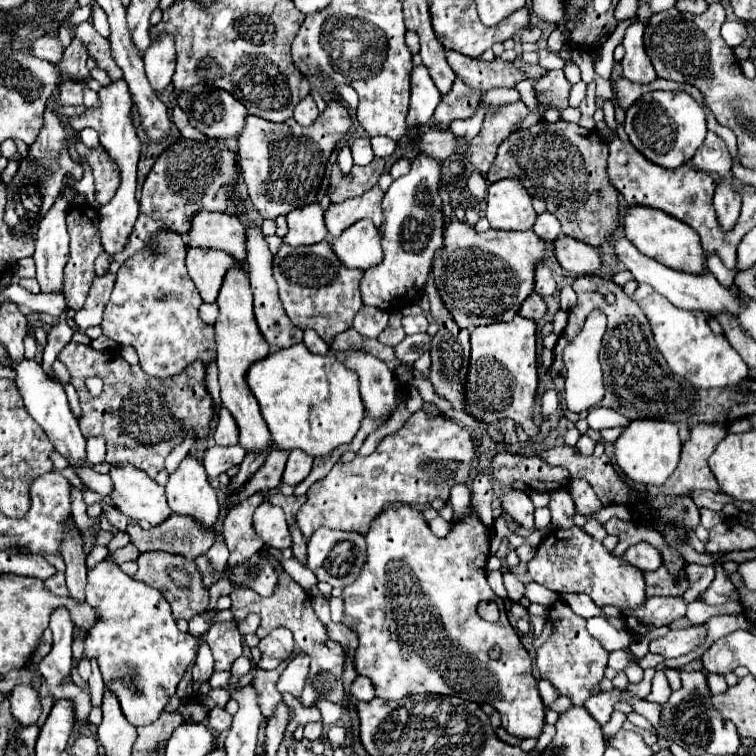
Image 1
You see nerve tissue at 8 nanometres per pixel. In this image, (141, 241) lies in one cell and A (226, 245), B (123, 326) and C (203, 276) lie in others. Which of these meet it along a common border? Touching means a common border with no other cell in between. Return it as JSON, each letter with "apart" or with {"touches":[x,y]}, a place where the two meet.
{"A":{"touches":[208,211]},"B":{"touches":[132,256]},"C":"apart"}

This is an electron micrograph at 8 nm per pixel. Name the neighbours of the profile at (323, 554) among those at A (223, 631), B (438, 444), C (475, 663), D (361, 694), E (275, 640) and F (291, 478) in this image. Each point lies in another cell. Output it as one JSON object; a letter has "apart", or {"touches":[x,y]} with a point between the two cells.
{"A":"apart","B":{"touches":[337,529]},"C":{"touches":[363,565]},"D":"apart","E":"apart","F":"apart"}

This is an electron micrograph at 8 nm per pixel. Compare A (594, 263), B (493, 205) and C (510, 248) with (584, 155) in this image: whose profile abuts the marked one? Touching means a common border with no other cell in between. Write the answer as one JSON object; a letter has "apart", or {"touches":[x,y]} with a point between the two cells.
{"A":{"touches":[579,240]},"B":{"touches":[517,182]},"C":"apart"}

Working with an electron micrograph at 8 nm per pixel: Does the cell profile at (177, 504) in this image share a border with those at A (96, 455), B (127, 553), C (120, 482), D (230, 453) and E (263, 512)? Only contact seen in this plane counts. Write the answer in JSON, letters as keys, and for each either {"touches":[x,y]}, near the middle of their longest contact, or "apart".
{"A":"apart","B":"apart","C":{"touches":[167,501]},"D":{"touches":[204,470]},"E":"apart"}

